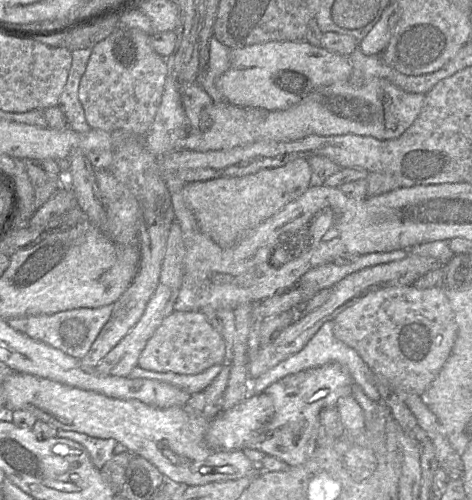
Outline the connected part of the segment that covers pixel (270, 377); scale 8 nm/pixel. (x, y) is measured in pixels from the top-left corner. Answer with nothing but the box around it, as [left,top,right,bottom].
[246,320,381,402]

